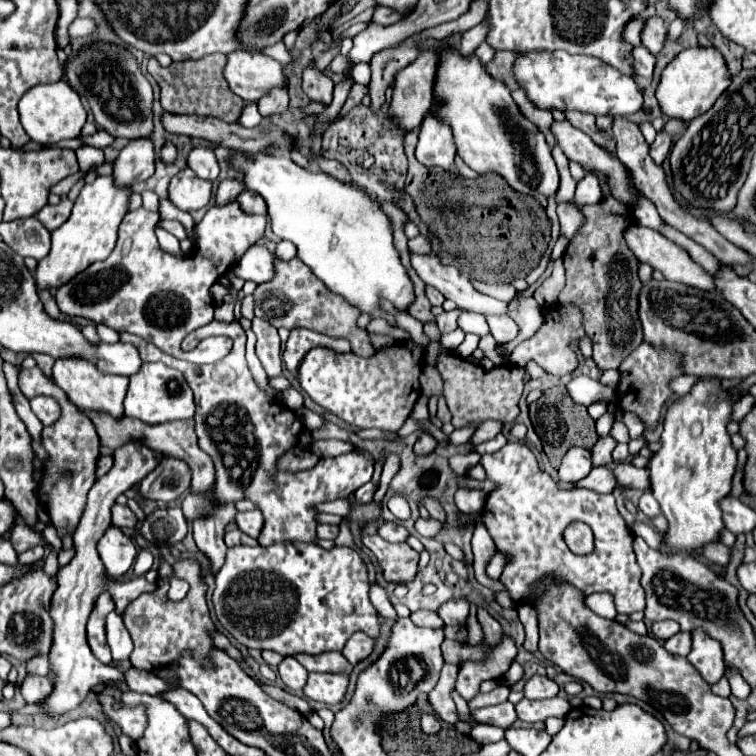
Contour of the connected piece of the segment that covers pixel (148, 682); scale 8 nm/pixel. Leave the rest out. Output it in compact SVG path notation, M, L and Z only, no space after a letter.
M131 667L125 673L127 686L131 690L139 690L139 692L147 692L151 696L157 696L161 690L169 690L169 686L159 680L155 674L148 673L146 671L139 671L136 668Z

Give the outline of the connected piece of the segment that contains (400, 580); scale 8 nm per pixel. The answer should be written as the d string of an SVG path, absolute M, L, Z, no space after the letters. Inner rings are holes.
M363 536L363 544L375 554L383 578L391 584L409 584L417 576L419 552L409 544L389 544L381 536Z

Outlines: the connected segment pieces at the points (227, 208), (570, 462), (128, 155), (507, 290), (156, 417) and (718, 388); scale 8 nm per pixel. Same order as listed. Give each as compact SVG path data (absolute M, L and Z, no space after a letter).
M229 202L225 206L213 206L205 214L203 220L195 226L195 230L193 230L195 248L193 248L193 254L185 256L185 258L169 254L159 246L155 232L153 232L155 224L157 224L157 212L149 212L145 208L127 212L127 216L123 218L123 222L119 226L119 240L117 240L115 250L111 252L111 256L107 260L91 264L85 272L77 274L71 282L61 286L55 294L55 300L57 300L59 310L67 316L83 316L83 318L93 320L95 324L103 322L103 324L111 326L113 330L125 330L125 332L137 334L145 340L153 340L153 344L159 350L163 350L175 358L183 358L181 340L191 330L205 326L213 320L215 302L209 296L211 284L217 282L231 266L235 266L235 262L239 262L241 254L244 254L251 244L255 244L257 240L263 238L267 220L265 220L265 216L245 214L237 202Z
M571 448L563 462L561 462L561 468L559 468L559 480L561 482L579 482L583 480L589 472L591 472L593 464L591 464L591 452L589 450L583 450L583 448Z
M149 138L131 140L113 164L115 186L131 188L137 180L147 180L155 172L155 152Z
M473 280L473 286L475 286L475 290L479 290L479 292L483 292L483 294L488 296L495 296L495 299L503 302L511 302L511 298L516 294L516 289L507 284L488 284Z
M145 362L139 368L139 372L129 378L129 388L125 396L125 414L145 424L187 420L187 418L193 418L195 414L193 392L179 370L169 368L161 362Z
M715 376L699 378L685 396L675 398L667 406L665 420L663 420L663 434L661 434L661 450L649 462L653 496L661 504L663 516L669 520L669 530L667 530L667 534L663 534L667 546L663 546L661 552L695 556L697 548L701 548L707 542L717 540L717 536L723 528L721 510L719 510L717 502L731 492L731 478L733 478L735 464L737 464L737 450L731 444L727 424L731 422L735 402L739 402L747 394L749 394L747 390L737 390L737 394L733 394L733 390L723 388L721 380Z

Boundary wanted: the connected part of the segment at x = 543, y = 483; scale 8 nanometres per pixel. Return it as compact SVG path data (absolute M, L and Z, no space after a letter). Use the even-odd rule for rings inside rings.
M509 442L499 452L485 454L481 466L487 472L487 478L495 482L495 490L479 512L457 512L457 528L475 526L477 522L485 524L497 550L507 556L501 584L517 604L537 602L543 590L535 588L535 584L551 578L555 584L567 582L583 594L613 594L619 614L633 614L645 608L645 592L639 584L641 570L633 552L633 532L619 514L613 494L597 494L585 488L561 490L557 482L539 468L527 444L521 442ZM575 520L591 526L595 534L595 550L587 556L573 554L563 540L565 528Z

